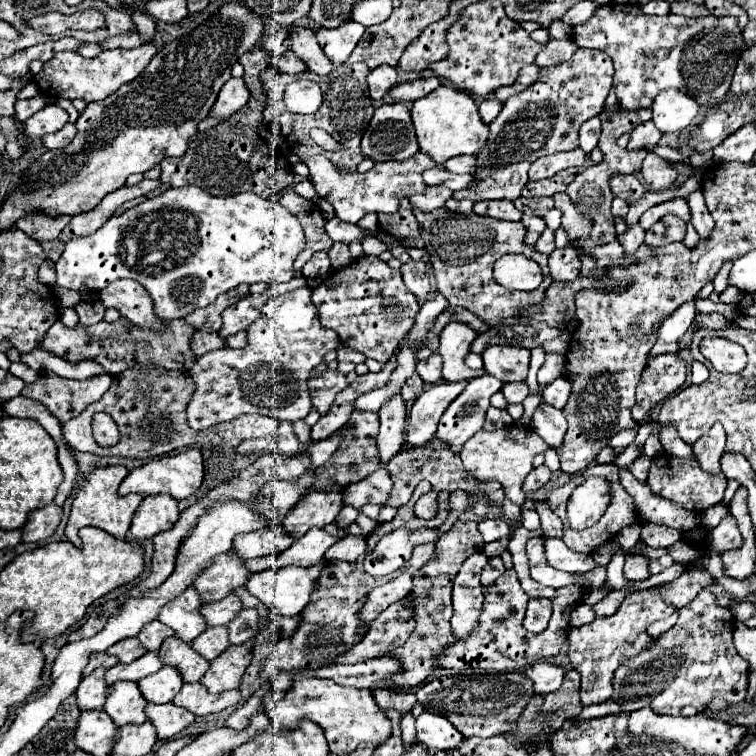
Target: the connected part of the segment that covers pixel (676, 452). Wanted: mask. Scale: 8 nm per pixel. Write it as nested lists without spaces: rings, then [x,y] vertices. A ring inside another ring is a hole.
[[[661,428],[661,434],[659,434],[659,440],[665,448],[667,454],[675,456],[675,458],[683,458],[683,460],[689,460],[693,454],[691,454],[691,446],[685,444],[683,440],[677,438],[675,430],[667,430],[667,428]]]

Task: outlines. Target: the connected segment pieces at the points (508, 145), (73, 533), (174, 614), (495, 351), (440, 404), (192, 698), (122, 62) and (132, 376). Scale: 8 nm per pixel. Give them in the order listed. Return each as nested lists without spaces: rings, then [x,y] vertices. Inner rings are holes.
[[[579,48],[569,62],[557,64],[553,68],[541,68],[539,78],[531,88],[527,88],[523,94],[519,94],[515,98],[509,98],[503,104],[503,110],[489,126],[491,138],[487,142],[487,150],[483,150],[483,154],[477,156],[477,166],[481,166],[475,172],[477,182],[465,190],[453,192],[453,198],[455,200],[467,198],[473,202],[479,202],[479,200],[511,200],[511,202],[515,202],[521,196],[523,186],[527,184],[529,166],[537,158],[541,158],[545,154],[555,154],[555,152],[569,152],[579,146],[579,134],[577,134],[579,126],[585,120],[603,112],[603,102],[611,90],[611,80],[613,80],[613,62],[601,50]]]
[[[105,466],[105,468],[97,468],[87,480],[85,484],[79,488],[73,504],[71,504],[71,516],[69,516],[69,524],[65,528],[65,538],[75,544],[77,548],[81,548],[82,542],[78,537],[78,532],[85,526],[95,526],[101,528],[105,532],[109,532],[111,536],[123,540],[131,528],[131,518],[135,508],[141,504],[143,496],[139,494],[127,494],[127,496],[119,496],[117,488],[123,482],[123,478],[129,474],[127,468],[123,466]]]
[[[187,586],[187,590],[179,598],[175,598],[175,602],[163,606],[163,610],[159,612],[159,620],[173,628],[177,638],[181,638],[183,642],[191,642],[207,628],[207,622],[199,612],[201,604],[203,602],[195,586]]]
[[[489,346],[481,354],[487,374],[493,374],[501,382],[523,382],[527,378],[529,356],[527,348],[513,346]]]
[[[469,380],[459,382],[441,382],[433,388],[425,390],[413,404],[411,416],[409,416],[409,436],[407,442],[411,446],[421,446],[429,442],[437,430],[437,422],[441,414],[447,410],[447,406],[453,402],[455,396],[463,392],[463,388],[469,384]]]
[[[197,682],[197,684],[185,684],[181,692],[175,696],[173,704],[187,708],[195,716],[207,716],[221,712],[229,706],[235,706],[239,700],[241,700],[239,690],[225,690],[221,694],[211,694],[201,682]]]
[[[155,42],[143,44],[139,48],[131,48],[131,50],[123,50],[123,48],[103,50],[95,58],[83,58],[77,52],[59,52],[55,54],[55,58],[43,64],[43,70],[35,74],[33,80],[37,82],[41,92],[49,98],[67,98],[67,100],[81,98],[85,102],[97,102],[107,98],[115,90],[119,90],[123,84],[137,78],[157,52],[159,52],[159,46]]]
[[[131,366],[113,378],[111,388],[103,398],[91,404],[83,414],[63,424],[63,436],[67,444],[79,452],[91,452],[97,456],[125,456],[125,458],[155,458],[169,454],[177,448],[187,448],[195,444],[213,444],[213,446],[239,446],[247,438],[261,438],[269,436],[277,430],[277,420],[263,414],[243,414],[231,422],[217,424],[217,428],[207,428],[195,432],[187,424],[185,408],[193,394],[195,386],[185,372],[165,370],[163,366]],[[95,412],[107,412],[117,428],[119,428],[119,442],[115,446],[103,448],[95,442],[91,430],[91,416]]]

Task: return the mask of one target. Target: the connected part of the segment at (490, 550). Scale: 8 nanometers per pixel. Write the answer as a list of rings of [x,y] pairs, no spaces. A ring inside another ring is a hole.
[[[511,530],[511,534],[509,536],[505,536],[505,538],[501,538],[501,540],[495,540],[495,542],[489,542],[489,544],[485,544],[485,554],[487,556],[499,556],[503,550],[507,550],[507,542],[509,542],[509,538],[513,536],[513,530]]]

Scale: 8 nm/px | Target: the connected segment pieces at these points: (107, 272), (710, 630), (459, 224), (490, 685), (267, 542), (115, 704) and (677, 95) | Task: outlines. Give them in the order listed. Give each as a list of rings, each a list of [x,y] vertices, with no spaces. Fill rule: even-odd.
[[[197,186],[165,190],[157,198],[125,210],[121,216],[109,218],[95,234],[75,236],[65,244],[61,258],[55,264],[57,284],[69,290],[99,292],[117,278],[139,282],[153,298],[159,318],[185,318],[197,308],[205,308],[219,294],[229,292],[237,284],[255,282],[289,282],[293,278],[293,262],[305,248],[305,234],[299,220],[277,200],[265,200],[253,192],[243,192],[227,198],[209,196]]]
[[[703,588],[687,606],[679,610],[677,624],[659,636],[659,646],[653,646],[651,650],[645,650],[639,658],[631,658],[631,662],[619,666],[613,678],[613,688],[615,688],[613,696],[607,702],[601,702],[599,706],[583,708],[577,720],[583,722],[591,718],[603,718],[609,714],[639,710],[643,706],[649,706],[657,714],[695,716],[701,714],[701,710],[713,698],[723,698],[729,704],[743,702],[745,688],[747,688],[747,662],[737,654],[733,646],[733,616],[729,608],[719,606],[715,596],[707,588]]]
[[[419,208],[413,210],[415,218],[421,228],[421,236],[425,240],[425,252],[429,254],[435,282],[439,294],[443,294],[451,306],[463,306],[471,310],[481,322],[487,326],[495,326],[505,318],[521,316],[523,308],[529,304],[541,306],[545,288],[551,284],[547,254],[535,250],[535,246],[525,244],[525,234],[521,222],[503,222],[495,218],[483,218],[477,214],[451,214],[447,208],[439,208],[433,212],[421,212]],[[505,254],[523,254],[535,260],[541,266],[543,282],[537,290],[519,292],[519,290],[505,290],[493,278],[493,264]]]
[[[477,674],[477,676],[441,676],[423,684],[417,692],[423,710],[445,716],[465,738],[489,738],[513,730],[523,706],[533,698],[531,684],[523,682],[523,674]]]
[[[275,526],[275,528],[263,528],[263,530],[239,534],[239,538],[235,538],[233,550],[241,558],[249,560],[249,558],[257,558],[257,556],[279,554],[279,552],[287,550],[293,542],[295,542],[295,538],[291,534],[287,534],[287,530],[283,526]]]
[[[115,682],[109,686],[107,704],[103,706],[103,710],[121,728],[129,722],[143,724],[147,720],[145,706],[147,706],[147,700],[141,694],[137,682]]]
[[[663,90],[657,94],[653,106],[653,122],[663,132],[681,132],[697,116],[699,104],[679,90]]]

